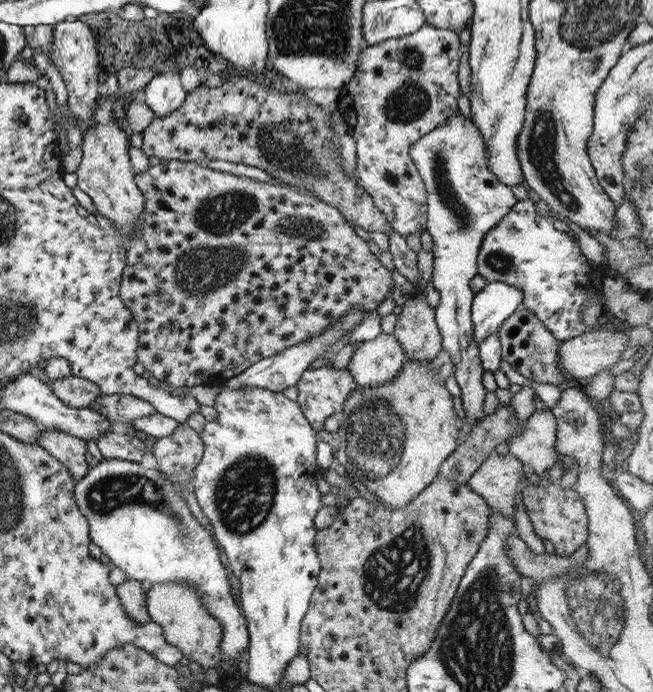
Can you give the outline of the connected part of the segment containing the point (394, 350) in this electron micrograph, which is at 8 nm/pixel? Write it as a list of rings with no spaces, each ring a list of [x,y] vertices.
[[[380,332],[372,340],[358,342],[346,369],[357,387],[368,387],[388,383],[406,359],[397,339]]]

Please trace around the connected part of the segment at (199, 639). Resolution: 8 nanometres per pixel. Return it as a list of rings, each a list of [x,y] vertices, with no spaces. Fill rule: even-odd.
[[[168,582],[152,584],[146,592],[145,607],[150,621],[161,627],[163,637],[169,645],[177,648],[181,655],[189,661],[197,662],[201,669],[205,670],[219,666],[221,654],[219,654],[219,643],[221,643],[221,626],[209,612],[205,612],[198,590],[188,584],[179,582]]]

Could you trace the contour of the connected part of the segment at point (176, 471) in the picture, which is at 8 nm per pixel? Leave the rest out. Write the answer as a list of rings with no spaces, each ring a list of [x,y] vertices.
[[[178,423],[169,435],[155,439],[152,454],[156,469],[174,484],[185,484],[191,489],[190,478],[202,457],[203,443],[199,433],[188,425]]]

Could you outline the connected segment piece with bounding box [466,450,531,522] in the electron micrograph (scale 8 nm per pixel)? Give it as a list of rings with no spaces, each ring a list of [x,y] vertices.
[[[493,450],[488,454],[488,458],[481,463],[481,466],[469,476],[466,484],[488,504],[489,510],[504,514],[515,522],[511,515],[515,495],[517,492],[522,493],[527,486],[531,485],[525,481],[521,483],[522,480],[525,480],[524,472],[527,473],[527,467],[518,458],[510,453],[503,457]]]

